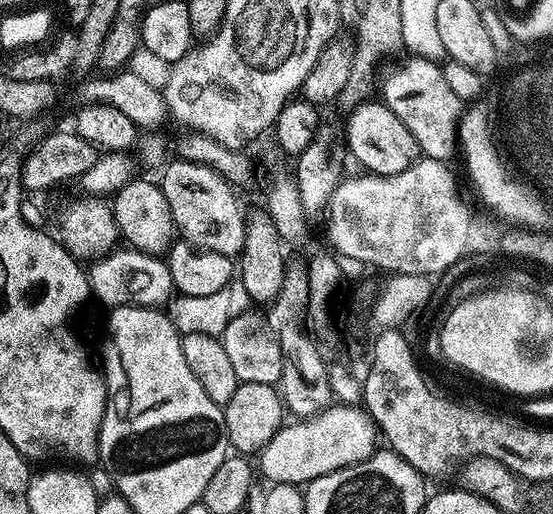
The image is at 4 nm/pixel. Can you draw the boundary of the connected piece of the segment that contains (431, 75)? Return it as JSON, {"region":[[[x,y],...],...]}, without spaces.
{"region":[[[409,57],[405,66],[400,66],[384,82],[384,96],[382,102],[392,110],[398,118],[412,133],[413,143],[420,145],[420,154],[426,158],[436,158],[440,162],[447,163],[452,153],[458,150],[457,131],[458,123],[462,117],[462,100],[446,85],[444,71],[435,61],[428,61],[418,57]]]}

